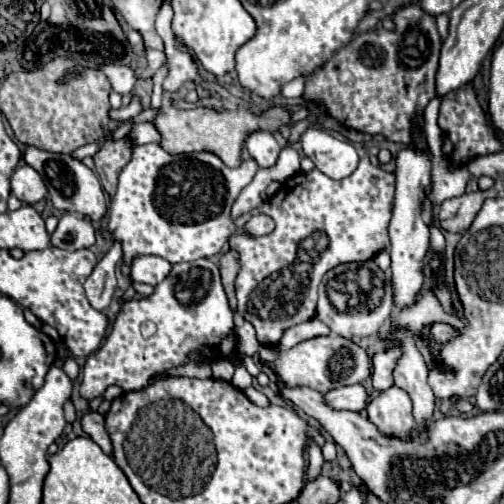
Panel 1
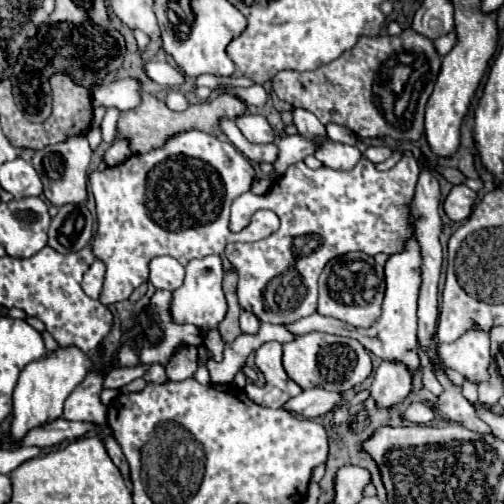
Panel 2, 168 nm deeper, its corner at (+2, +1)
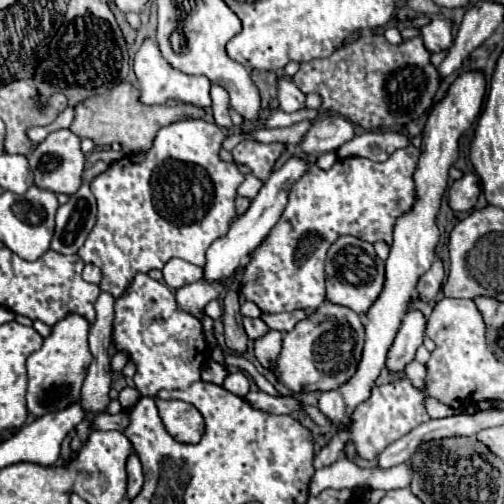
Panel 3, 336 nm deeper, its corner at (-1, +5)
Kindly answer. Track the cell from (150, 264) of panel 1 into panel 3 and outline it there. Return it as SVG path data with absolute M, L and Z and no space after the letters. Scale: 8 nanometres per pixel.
M173 258L165 264L163 268L163 278L167 282L169 288L177 290L185 284L193 284L197 280L203 278L203 268L201 266L195 266L195 264L189 264L185 260L179 260L179 258Z

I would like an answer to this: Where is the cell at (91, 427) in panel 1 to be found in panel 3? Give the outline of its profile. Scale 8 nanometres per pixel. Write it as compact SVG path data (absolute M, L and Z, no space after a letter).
M137 454L129 456L127 462L127 474L129 474L129 484L127 484L127 498L133 500L141 488L143 488L143 472L141 472L141 462L137 458Z

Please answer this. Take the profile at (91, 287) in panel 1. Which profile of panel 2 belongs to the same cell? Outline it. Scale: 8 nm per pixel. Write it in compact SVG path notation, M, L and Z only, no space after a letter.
M96 260L96 262L88 268L88 272L84 274L82 290L84 290L90 298L94 298L94 300L98 300L100 294L102 294L104 274L106 274L106 266L104 266L104 262L100 262L100 260Z

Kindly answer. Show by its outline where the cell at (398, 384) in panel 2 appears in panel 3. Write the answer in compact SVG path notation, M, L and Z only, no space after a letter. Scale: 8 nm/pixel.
M409 310L403 318L401 330L395 336L395 342L389 350L387 368L393 372L403 372L405 364L415 358L415 350L423 344L427 320L421 310Z

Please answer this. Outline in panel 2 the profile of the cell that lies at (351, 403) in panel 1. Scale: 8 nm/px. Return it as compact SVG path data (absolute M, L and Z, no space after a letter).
M310 388L304 390L302 394L298 394L298 398L292 398L290 402L286 402L286 410L302 414L304 418L316 418L316 416L324 416L330 410L334 410L340 402L344 400L344 396L340 392L328 392L322 388Z

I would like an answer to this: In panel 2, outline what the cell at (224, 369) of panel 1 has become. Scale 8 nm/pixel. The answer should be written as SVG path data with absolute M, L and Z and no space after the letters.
M212 330L206 338L204 338L204 346L208 348L210 356L214 358L214 362L220 362L222 360L222 354L224 354L224 342L218 334L218 330Z

